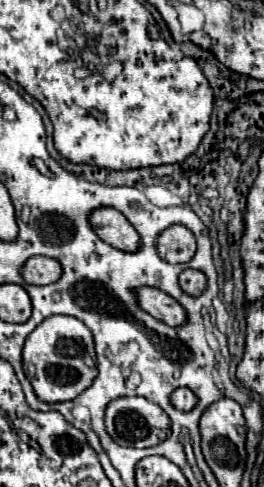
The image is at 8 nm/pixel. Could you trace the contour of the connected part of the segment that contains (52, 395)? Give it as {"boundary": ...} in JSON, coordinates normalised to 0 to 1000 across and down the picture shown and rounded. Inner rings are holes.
{"boundary":[[[182,649],[167,653],[129,682],[98,694],[91,719],[83,719],[91,747],[129,747],[136,764],[121,776],[121,797],[159,825],[242,825],[280,821],[295,809],[311,809],[348,780],[371,768],[364,756],[364,727],[356,727],[356,702],[348,682],[318,661],[303,661],[280,649]]]}

